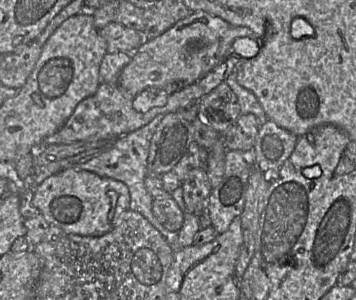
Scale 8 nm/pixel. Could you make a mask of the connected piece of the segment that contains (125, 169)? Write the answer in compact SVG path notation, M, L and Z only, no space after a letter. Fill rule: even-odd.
M157 115L141 128L127 135L118 137L113 143L107 144L101 148L89 149L77 155L54 161L44 169L36 169L33 173L33 178L29 180L29 188L34 193L36 187L46 178L66 169L82 169L90 171L100 177L111 178L124 183L128 187L130 193L130 211L140 213L156 228L158 223L161 223L153 214L153 197L147 191L144 181L148 176L150 142L162 117L163 115Z

